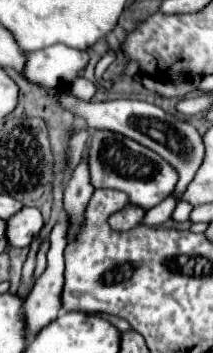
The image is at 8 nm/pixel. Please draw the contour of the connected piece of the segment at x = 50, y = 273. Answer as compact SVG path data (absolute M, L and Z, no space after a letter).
M65 215L49 235L51 249L47 253L47 269L37 279L31 295L23 303L25 311L25 335L35 337L45 325L49 325L61 309L61 287L63 287L63 249L71 233L71 221Z

